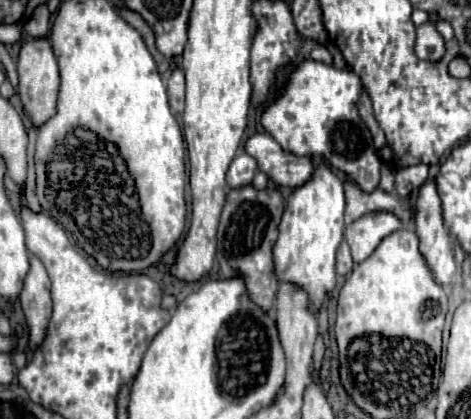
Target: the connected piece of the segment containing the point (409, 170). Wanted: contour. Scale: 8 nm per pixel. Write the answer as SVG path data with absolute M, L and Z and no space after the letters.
M425 164L407 166L407 168L397 170L395 192L399 194L399 198L407 200L411 194L415 194L415 190L427 180L427 172L429 172L429 166L425 166Z

